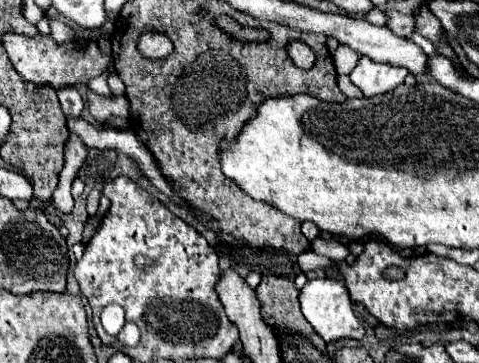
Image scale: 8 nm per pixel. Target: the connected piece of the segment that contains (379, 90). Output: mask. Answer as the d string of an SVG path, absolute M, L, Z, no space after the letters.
M360 56L356 68L350 72L350 80L364 92L364 96L378 96L400 86L406 74L406 68L392 64L376 64L368 56Z

